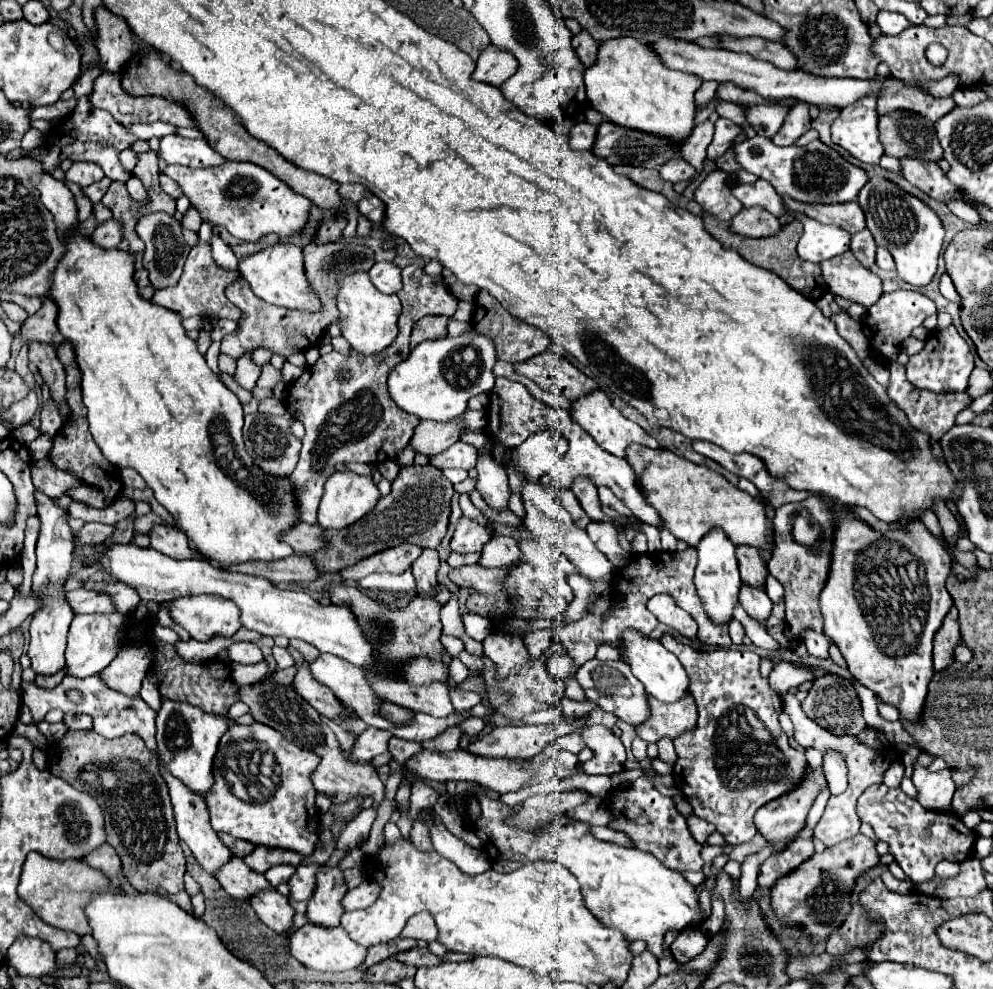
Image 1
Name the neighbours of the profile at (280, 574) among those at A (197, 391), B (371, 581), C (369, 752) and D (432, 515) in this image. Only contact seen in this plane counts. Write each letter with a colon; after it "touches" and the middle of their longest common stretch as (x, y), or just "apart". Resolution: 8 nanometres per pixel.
A: touches (275, 560)
B: apart
C: apart
D: touches (313, 563)

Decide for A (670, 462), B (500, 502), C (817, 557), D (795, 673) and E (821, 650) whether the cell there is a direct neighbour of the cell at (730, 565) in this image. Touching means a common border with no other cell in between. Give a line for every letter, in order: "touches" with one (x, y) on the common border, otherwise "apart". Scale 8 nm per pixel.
A: touches (722, 530)
B: apart
C: apart
D: apart
E: apart

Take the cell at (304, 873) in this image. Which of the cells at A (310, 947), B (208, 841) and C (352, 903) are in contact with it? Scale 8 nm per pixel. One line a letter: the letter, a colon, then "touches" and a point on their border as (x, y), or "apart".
A: apart
B: apart
C: apart

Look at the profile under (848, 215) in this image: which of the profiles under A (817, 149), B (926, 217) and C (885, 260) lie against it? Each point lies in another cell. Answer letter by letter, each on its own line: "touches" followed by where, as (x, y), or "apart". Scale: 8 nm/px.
A: touches (818, 203)
B: touches (863, 213)
C: apart

